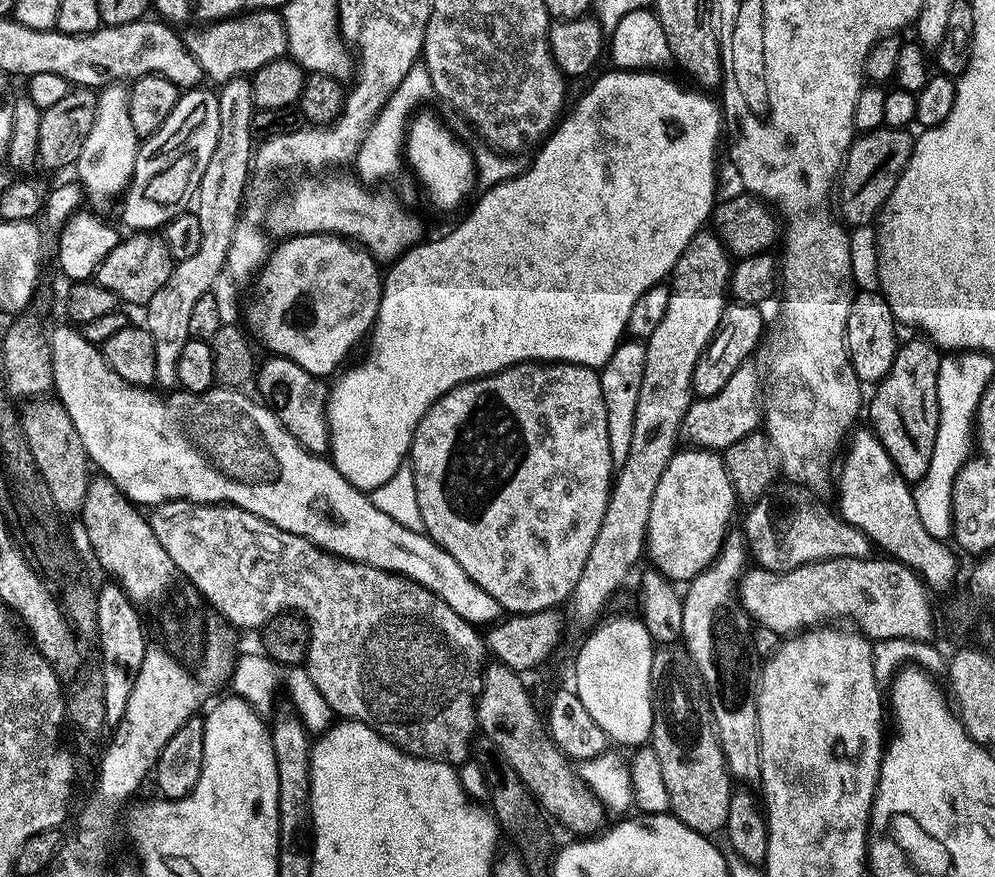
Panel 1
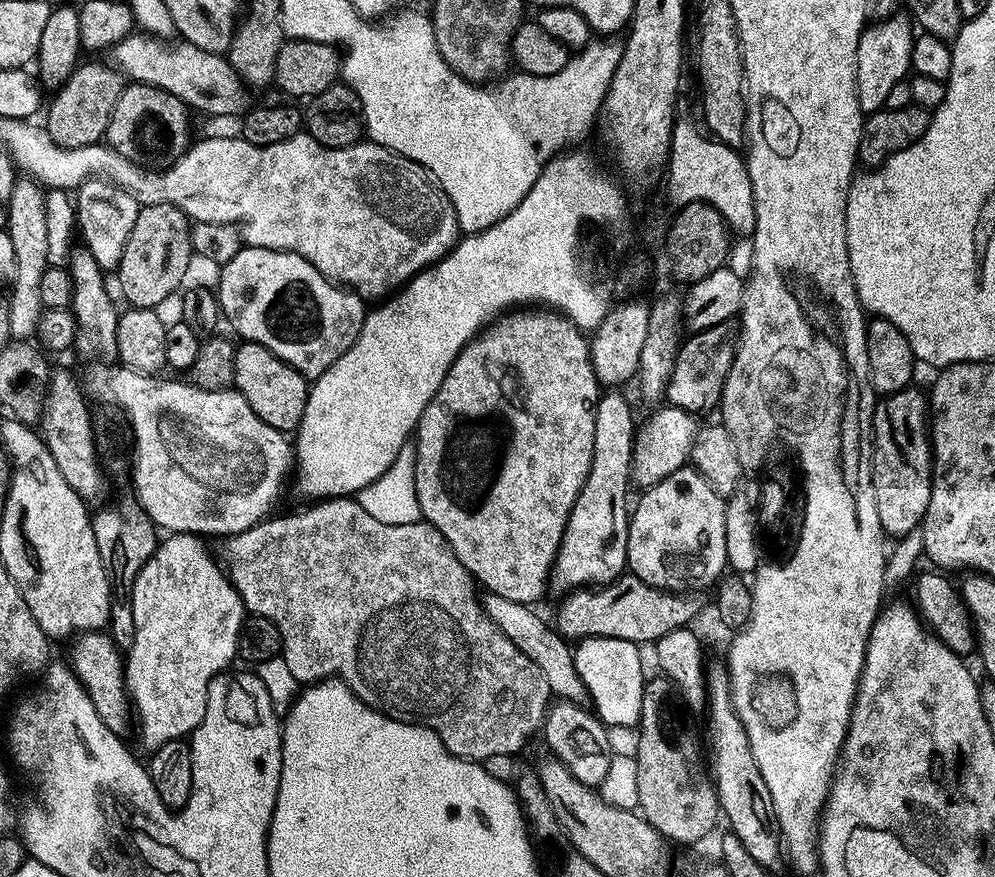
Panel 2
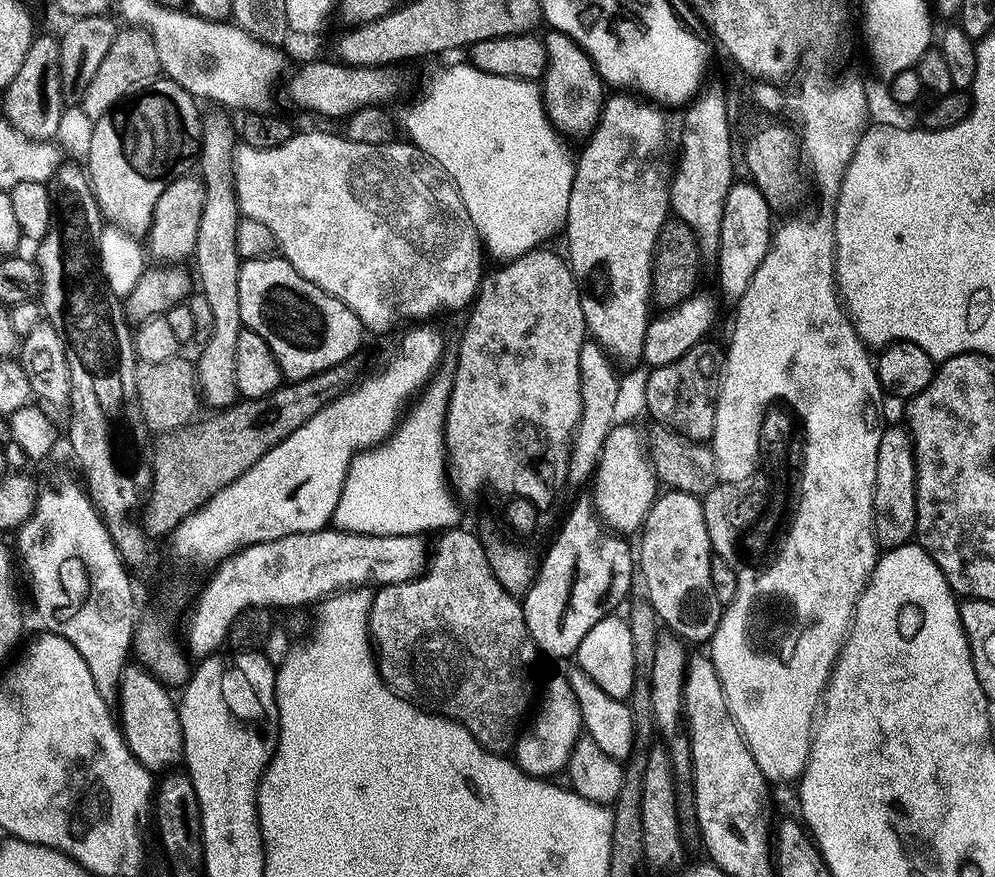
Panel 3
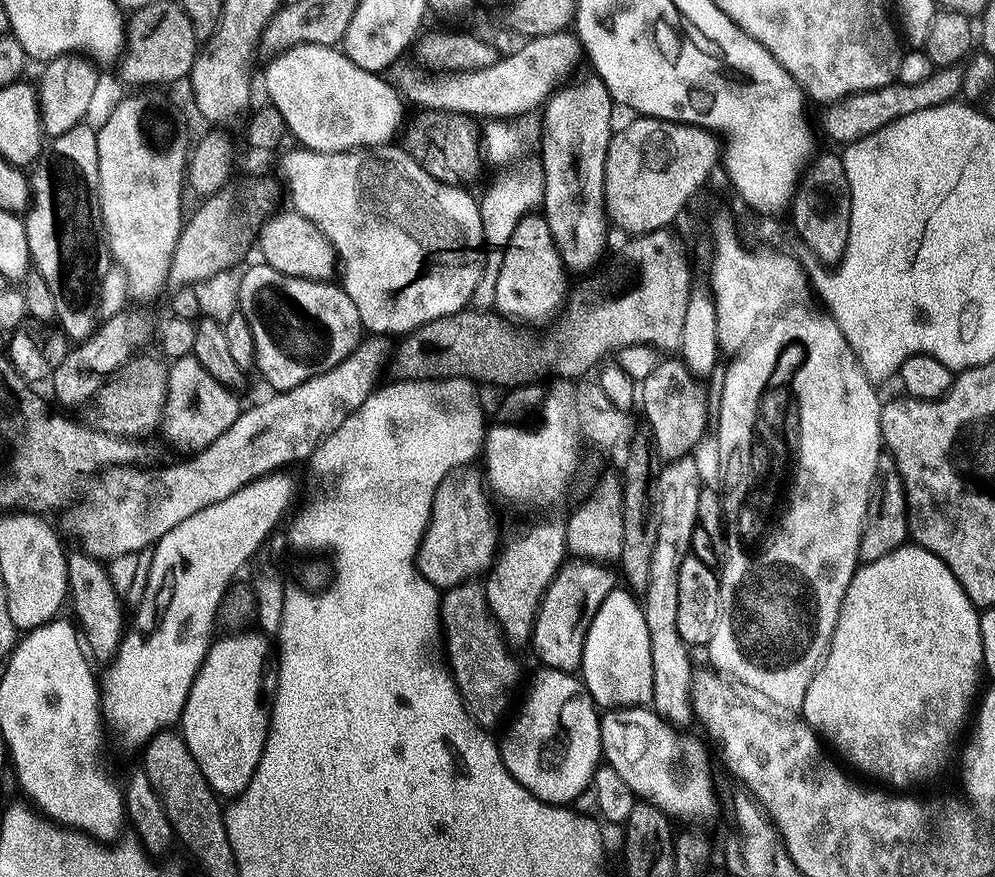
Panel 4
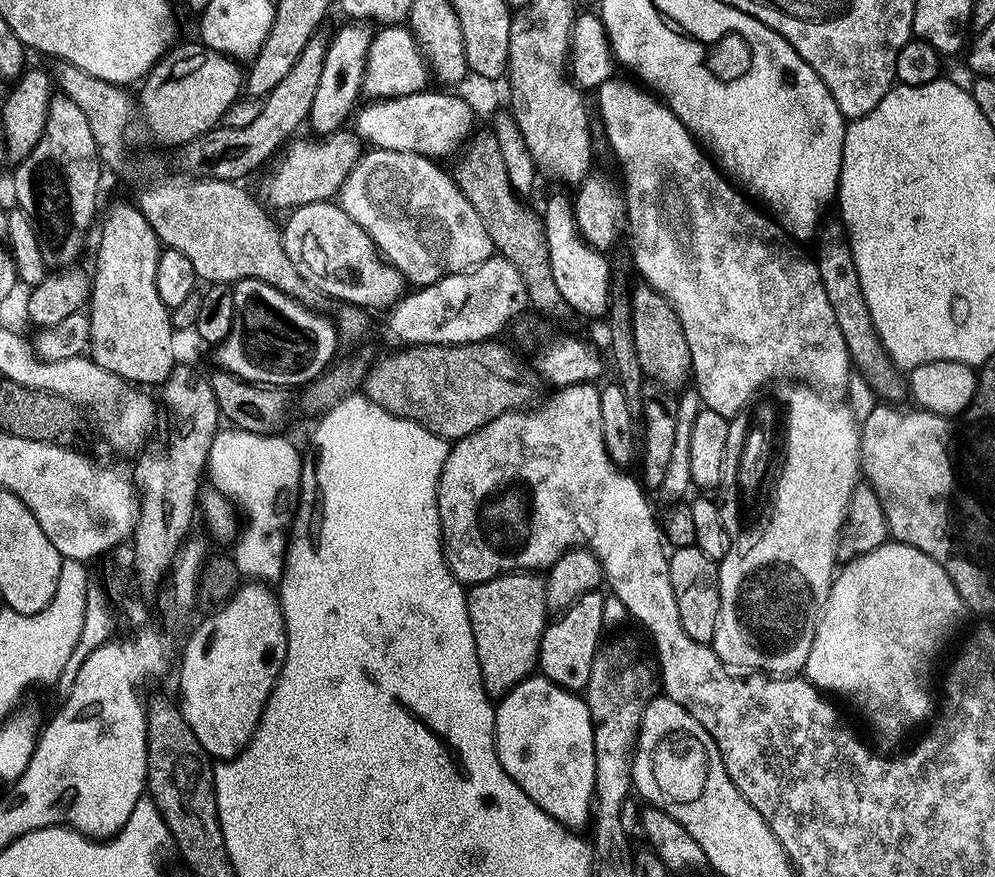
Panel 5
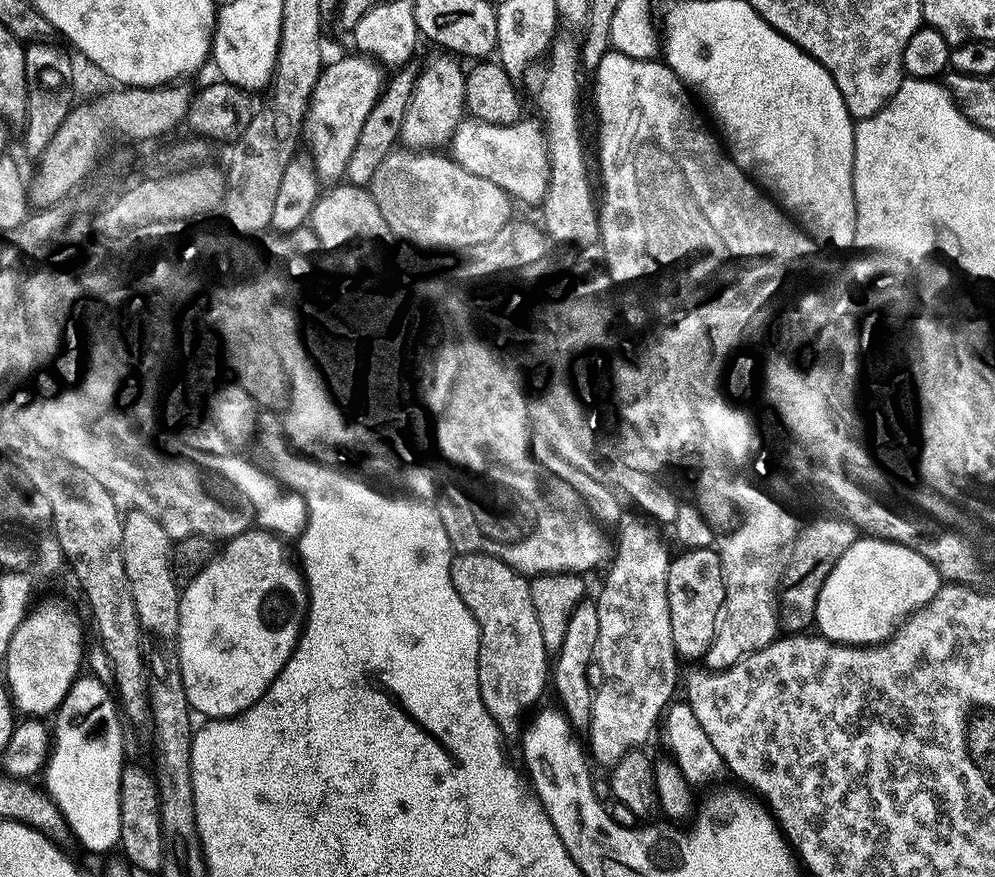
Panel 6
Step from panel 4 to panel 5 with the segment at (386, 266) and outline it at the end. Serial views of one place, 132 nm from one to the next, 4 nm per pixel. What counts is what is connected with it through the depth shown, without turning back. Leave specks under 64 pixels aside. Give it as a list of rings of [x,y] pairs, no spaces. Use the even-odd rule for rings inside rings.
[[[385,148],[368,150],[361,155],[354,170],[350,170],[338,193],[340,207],[362,226],[362,230],[366,230],[366,234],[370,234],[381,256],[393,264],[412,286],[432,284],[449,272],[466,272],[494,252],[486,226],[482,226],[482,218],[478,218],[474,206],[466,202],[451,175],[436,164],[439,163],[435,159],[415,156],[412,152],[395,152]]]

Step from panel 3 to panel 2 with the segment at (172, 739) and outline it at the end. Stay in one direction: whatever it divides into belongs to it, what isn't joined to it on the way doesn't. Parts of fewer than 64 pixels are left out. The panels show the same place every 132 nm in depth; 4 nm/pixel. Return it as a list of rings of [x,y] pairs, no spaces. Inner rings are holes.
[[[85,632],[75,637],[76,645],[72,648],[72,660],[70,667],[76,673],[84,689],[88,692],[90,702],[94,702],[94,708],[99,718],[106,724],[106,728],[112,733],[122,736],[128,728],[132,707],[128,695],[128,687],[124,684],[124,665],[126,663],[122,652],[116,649],[116,644],[107,636],[108,632]]]

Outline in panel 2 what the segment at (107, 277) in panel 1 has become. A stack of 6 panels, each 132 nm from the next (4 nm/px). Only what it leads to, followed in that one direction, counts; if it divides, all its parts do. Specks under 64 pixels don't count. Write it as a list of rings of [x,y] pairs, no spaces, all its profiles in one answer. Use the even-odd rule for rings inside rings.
[[[145,204],[134,222],[134,228],[130,230],[114,276],[120,279],[120,288],[131,307],[156,310],[183,282],[191,260],[194,260],[192,229],[184,212],[173,204]]]

